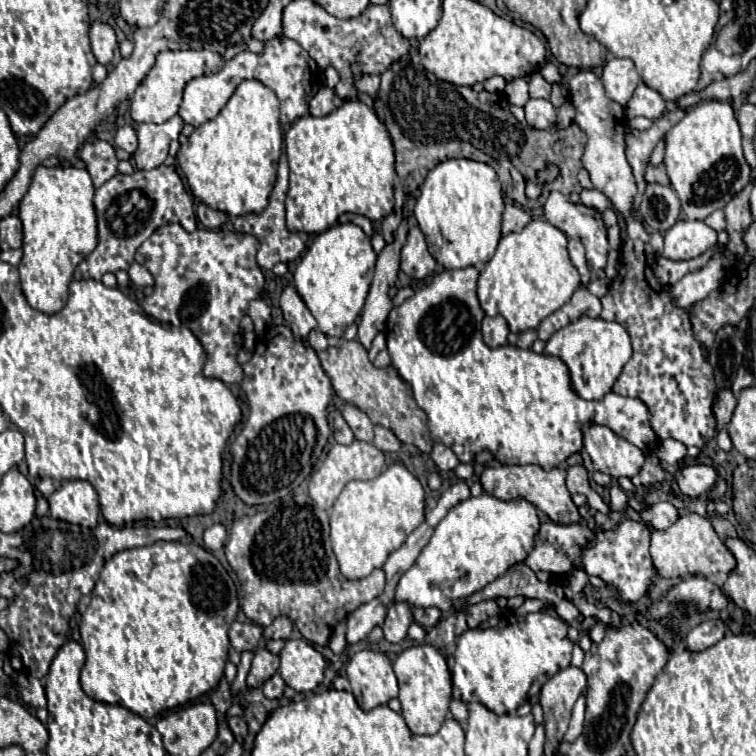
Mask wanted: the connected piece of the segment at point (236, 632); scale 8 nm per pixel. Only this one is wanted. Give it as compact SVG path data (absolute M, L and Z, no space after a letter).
M233 621L231 627L229 627L229 639L231 639L231 645L241 653L245 649L253 651L259 641L261 641L261 627L253 625L253 623L239 623L239 621Z

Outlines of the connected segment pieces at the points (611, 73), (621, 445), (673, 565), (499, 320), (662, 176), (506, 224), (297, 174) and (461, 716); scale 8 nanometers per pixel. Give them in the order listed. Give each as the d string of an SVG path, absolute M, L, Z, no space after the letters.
M611 57L605 63L601 79L603 79L605 95L609 99L617 101L623 107L631 99L635 87L641 83L639 73L637 73L633 61L631 59L617 59L617 57Z
M589 423L583 429L581 457L589 473L601 471L611 477L633 477L645 461L641 449L597 423Z
M697 513L679 517L665 531L653 531L651 533L651 559L661 577L683 577L687 573L709 577L715 573L731 573L737 567L733 553L727 549L725 541L713 531L711 521Z
M501 315L483 319L483 341L489 347L505 345L507 343L507 335L509 335L509 327L507 327L507 321Z
M661 163L661 165L657 165L657 167L647 165L645 181L647 181L647 183L659 183L659 185L665 185L665 187L667 187L667 185L669 185L669 177L667 177L667 173L665 173L663 163Z
M507 203L505 213L503 213L503 233L519 233L527 223L531 221L531 215L521 209L515 203Z
M345 101L325 117L305 115L285 135L285 149L291 167L287 191L287 229L323 233L343 213L365 215L381 221L393 213L395 199L395 157L387 127L371 107L361 101Z
M453 699L453 701L451 701L451 713L453 713L453 717L455 717L459 723L465 723L465 721L467 721L467 707L465 707L463 701Z

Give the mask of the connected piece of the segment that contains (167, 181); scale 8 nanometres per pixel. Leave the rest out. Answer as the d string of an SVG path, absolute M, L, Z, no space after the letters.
M161 165L151 171L135 171L131 175L115 175L103 187L95 191L95 211L97 211L97 225L99 225L99 243L93 249L91 255L87 255L77 267L75 267L75 279L101 279L105 273L117 273L127 271L133 263L135 251L139 245L151 237L155 229L167 223L181 223L185 231L197 229L197 217L193 211L193 197L185 191L181 177L177 175L173 165Z

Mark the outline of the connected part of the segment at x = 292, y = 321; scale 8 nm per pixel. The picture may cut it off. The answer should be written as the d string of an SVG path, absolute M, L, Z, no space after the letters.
M287 287L281 295L281 309L283 309L283 317L289 323L295 341L305 341L307 335L313 331L313 327L317 327L315 317L311 315L311 311L307 311L307 305L303 303L303 299L299 299L295 287Z

